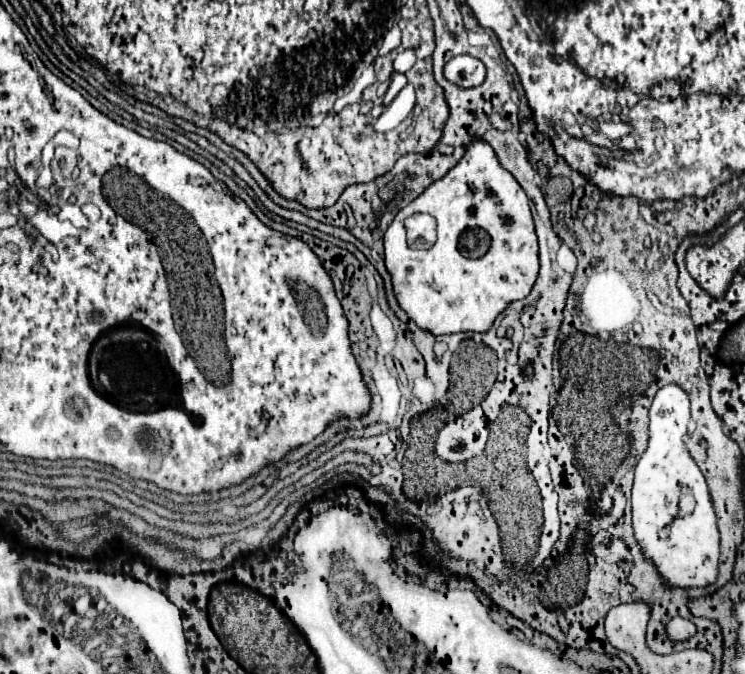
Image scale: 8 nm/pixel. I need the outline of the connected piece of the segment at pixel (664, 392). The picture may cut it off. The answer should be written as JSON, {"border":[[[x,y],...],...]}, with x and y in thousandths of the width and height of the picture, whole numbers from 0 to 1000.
{"border":[[[909,568],[887,574],[871,607],[871,622],[871,663],[852,693],[850,714],[850,788],[855,809],[860,812],[863,826],[879,838],[882,850],[898,874],[952,871],[962,862],[965,850],[965,785],[946,708],[917,660],[922,628],[928,622],[928,595],[922,580],[917,580],[917,574],[911,574]]]}

